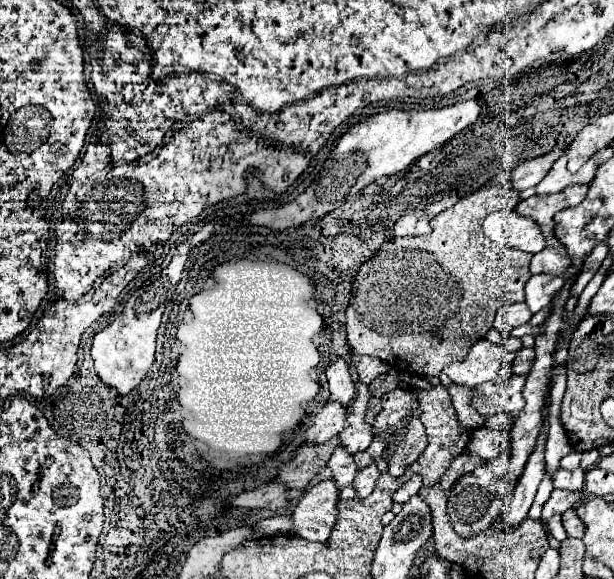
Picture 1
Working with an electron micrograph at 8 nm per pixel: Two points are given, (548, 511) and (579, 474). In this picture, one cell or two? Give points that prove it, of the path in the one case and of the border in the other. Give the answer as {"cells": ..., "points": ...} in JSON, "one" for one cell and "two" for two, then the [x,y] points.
{"cells":"two","points":[[555,488],[568,489],[571,491],[584,491]]}

